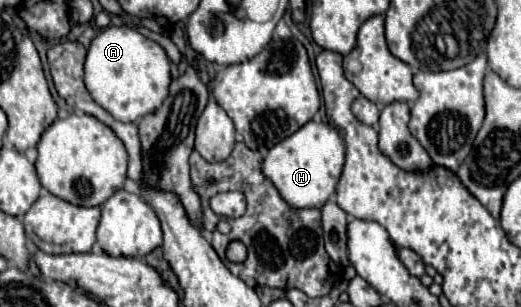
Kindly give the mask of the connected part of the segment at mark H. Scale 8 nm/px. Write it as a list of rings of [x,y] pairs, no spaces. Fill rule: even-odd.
[[[310,120],[298,132],[270,148],[262,172],[274,182],[280,196],[292,208],[322,208],[322,204],[336,192],[344,166],[344,152],[346,148],[336,128]]]

